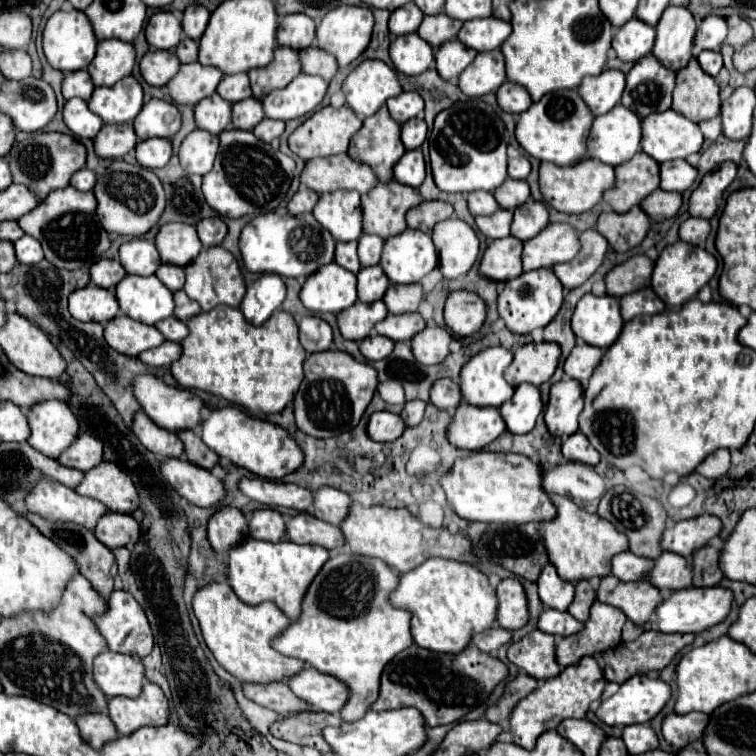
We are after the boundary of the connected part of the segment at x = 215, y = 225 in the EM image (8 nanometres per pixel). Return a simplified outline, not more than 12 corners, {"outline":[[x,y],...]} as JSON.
{"outline":[[220,217],[196,225],[204,247],[220,245],[228,233]]}

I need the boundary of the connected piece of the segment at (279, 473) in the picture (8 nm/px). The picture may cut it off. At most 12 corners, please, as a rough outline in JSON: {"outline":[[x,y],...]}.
{"outline":[[238,407],[212,411],[202,441],[264,479],[304,463],[284,427]]}

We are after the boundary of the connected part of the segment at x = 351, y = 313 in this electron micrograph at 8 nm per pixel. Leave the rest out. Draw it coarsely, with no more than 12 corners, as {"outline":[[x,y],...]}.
{"outline":[[356,301],[336,315],[344,339],[362,341],[384,319],[382,301]]}

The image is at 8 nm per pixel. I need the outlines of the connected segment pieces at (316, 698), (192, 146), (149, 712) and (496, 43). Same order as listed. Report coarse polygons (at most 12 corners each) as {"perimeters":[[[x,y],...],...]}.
{"perimeters":[[[312,667],[288,685],[316,709],[338,713],[350,697],[344,681]],[[194,129],[178,157],[190,175],[206,175],[218,153],[218,137]],[[152,681],[138,699],[112,697],[120,735],[166,725],[168,699]],[[496,17],[466,21],[458,41],[480,53],[500,47],[512,25]]]}

